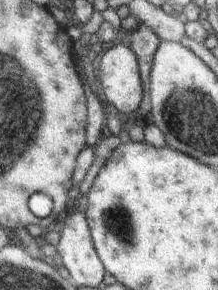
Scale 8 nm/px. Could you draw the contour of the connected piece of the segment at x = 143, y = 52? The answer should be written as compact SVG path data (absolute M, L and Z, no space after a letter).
M138 24L136 31L130 32L132 34L130 43L132 51L138 57L140 63L140 75L142 75L142 85L144 85L142 107L134 116L140 121L149 111L151 111L151 99L149 96L150 82L149 73L153 64L153 57L159 47L158 36L146 24Z

